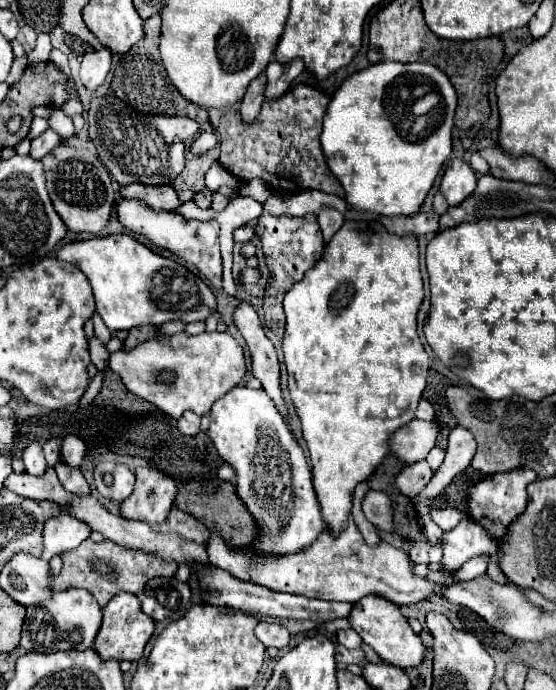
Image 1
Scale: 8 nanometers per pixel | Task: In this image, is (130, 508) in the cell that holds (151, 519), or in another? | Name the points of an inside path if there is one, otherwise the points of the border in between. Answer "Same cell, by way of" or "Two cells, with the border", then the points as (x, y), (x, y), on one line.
Same cell, by way of (141, 512)

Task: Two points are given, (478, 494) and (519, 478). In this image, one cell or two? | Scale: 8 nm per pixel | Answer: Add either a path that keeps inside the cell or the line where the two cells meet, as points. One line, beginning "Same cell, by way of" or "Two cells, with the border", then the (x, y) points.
Same cell, by way of (488, 493), (504, 483)

